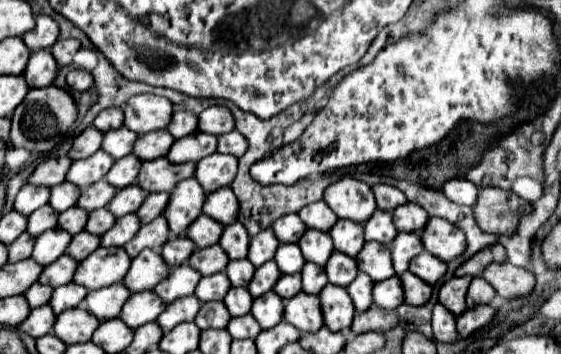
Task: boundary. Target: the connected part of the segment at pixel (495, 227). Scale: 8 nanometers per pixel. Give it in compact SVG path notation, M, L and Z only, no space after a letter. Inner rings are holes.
M496 187L480 189L480 197L474 207L480 229L496 237L512 237L518 229L520 217L528 215L530 211L532 205L518 197L514 191L504 191Z

